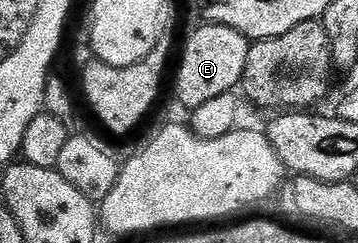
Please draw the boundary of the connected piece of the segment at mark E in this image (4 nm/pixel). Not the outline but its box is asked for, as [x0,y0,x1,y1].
[177,23,250,111]

